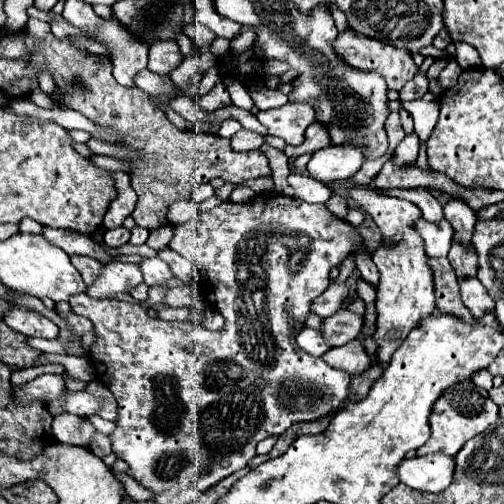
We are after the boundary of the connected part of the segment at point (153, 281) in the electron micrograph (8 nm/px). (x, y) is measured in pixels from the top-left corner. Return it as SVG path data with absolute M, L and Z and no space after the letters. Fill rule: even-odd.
M159 256L145 258L141 262L141 272L145 276L147 286L159 286L159 284L165 284L169 278L173 278L169 264L163 262Z

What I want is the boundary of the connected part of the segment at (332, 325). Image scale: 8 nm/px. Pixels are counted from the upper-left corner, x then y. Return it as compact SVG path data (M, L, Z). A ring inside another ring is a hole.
M341 308L337 314L325 318L323 322L323 336L333 344L333 346L345 346L347 342L355 340L361 332L363 326L363 316L349 312Z

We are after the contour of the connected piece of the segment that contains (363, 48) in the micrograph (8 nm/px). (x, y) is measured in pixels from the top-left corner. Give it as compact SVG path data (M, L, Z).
M347 28L343 34L337 36L337 40L333 42L333 50L337 50L337 56L341 56L341 60L345 60L345 64L349 64L351 68L357 68L363 72L379 72L385 78L389 90L399 92L403 84L409 82L417 72L411 52L393 48L391 44L381 44L379 40L369 40L367 36L357 36L357 32L353 32L351 28Z

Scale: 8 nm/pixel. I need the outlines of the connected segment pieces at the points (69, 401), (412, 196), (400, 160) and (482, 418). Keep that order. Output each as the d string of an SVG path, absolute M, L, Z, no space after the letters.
M85 390L81 392L75 392L75 394L65 394L63 398L63 412L69 412L69 414L77 414L77 416L89 416L89 414L97 414L99 410L99 402Z
M389 188L389 190L381 190L381 194L405 198L405 200L417 204L423 218L429 222L437 222L443 218L443 208L437 202L437 198L431 194L429 188Z
M409 134L391 152L393 164L397 164L399 168L403 168L403 166L415 166L417 152L419 152L419 138L417 138L417 134Z
M463 380L459 384L453 384L453 388L447 388L437 398L437 402L433 404L433 412L429 414L431 438L417 450L417 456L425 456L425 454L431 454L431 452L439 452L439 450L443 450L449 456L455 456L467 440L481 434L487 426L495 424L497 414L499 414L499 408L489 398L487 390L477 388L471 380Z

